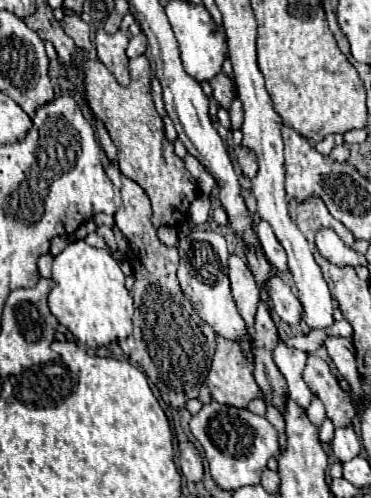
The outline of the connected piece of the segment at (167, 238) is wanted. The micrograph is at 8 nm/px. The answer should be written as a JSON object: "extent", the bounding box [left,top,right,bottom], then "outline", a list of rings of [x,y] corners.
{"extent":[158,227,178,247],"outline":[[[160,227],[158,229],[158,237],[160,237],[160,241],[164,243],[164,245],[168,245],[168,247],[176,247],[178,245],[178,233],[176,233],[176,227]]]}

